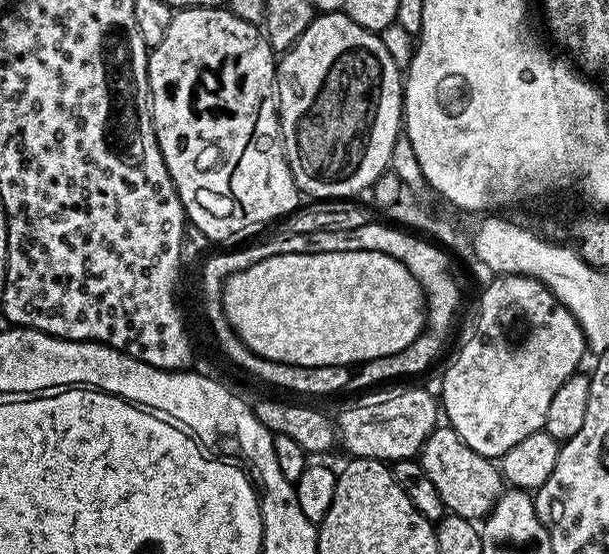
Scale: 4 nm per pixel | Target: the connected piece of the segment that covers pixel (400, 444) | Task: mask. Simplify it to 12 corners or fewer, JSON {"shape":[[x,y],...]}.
{"shape":[[422,388],[335,417],[353,459],[413,459],[440,404]]}

